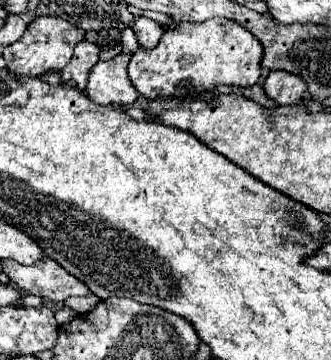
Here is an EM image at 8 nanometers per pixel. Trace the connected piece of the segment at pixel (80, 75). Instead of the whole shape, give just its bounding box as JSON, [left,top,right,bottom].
[62,40,98,90]

